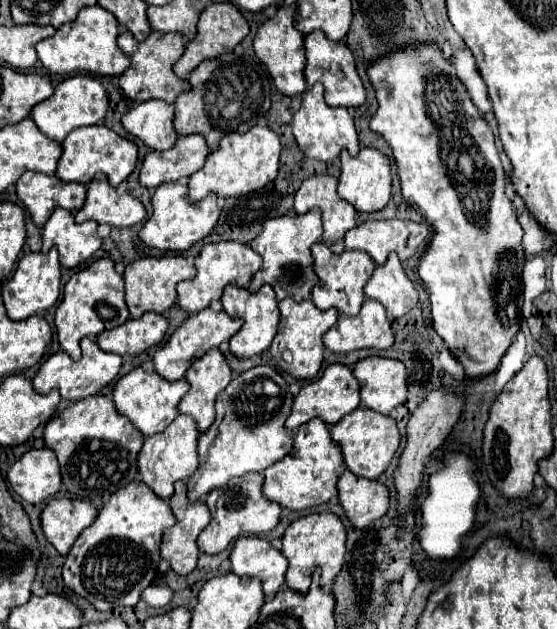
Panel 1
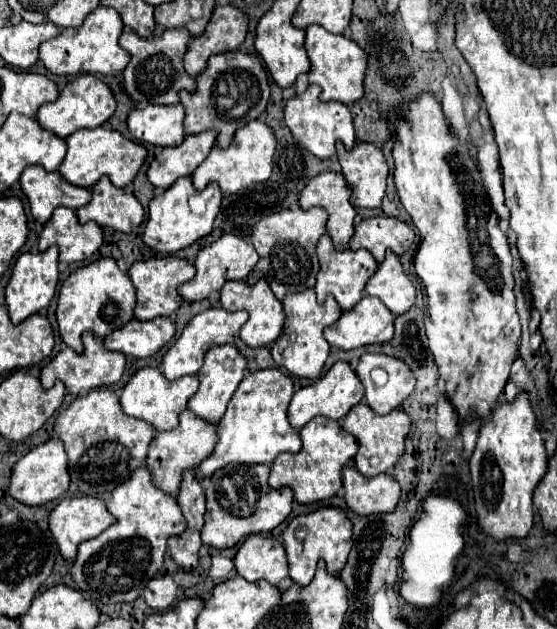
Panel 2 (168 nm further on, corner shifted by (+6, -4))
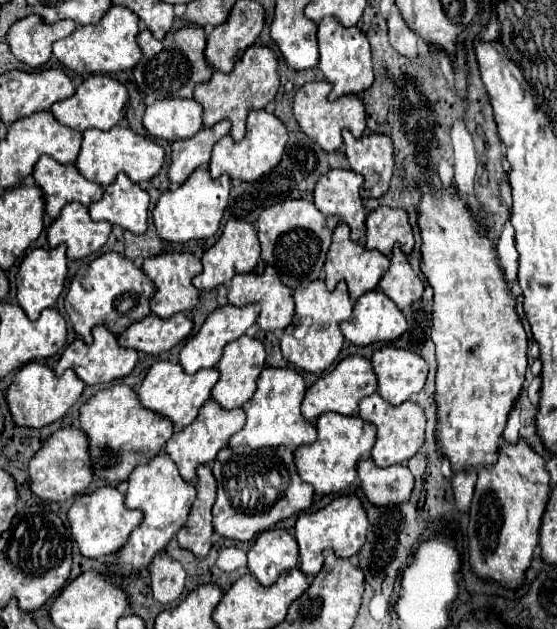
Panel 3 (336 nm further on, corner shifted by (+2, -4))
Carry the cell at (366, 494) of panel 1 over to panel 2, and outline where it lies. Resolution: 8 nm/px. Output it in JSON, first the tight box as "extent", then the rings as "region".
{"extent":[343,466,401,516],"region":[[[353,466],[343,470],[343,488],[345,502],[357,516],[393,512],[401,496],[399,484],[393,480],[393,476],[381,474],[365,478]]]}

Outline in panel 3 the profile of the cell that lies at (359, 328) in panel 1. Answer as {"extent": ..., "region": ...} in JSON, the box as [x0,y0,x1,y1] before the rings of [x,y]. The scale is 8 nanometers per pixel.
{"extent":[341,288,407,346],"region":[[[379,288],[355,300],[353,316],[341,324],[341,332],[355,346],[397,340],[407,330],[403,312]]]}

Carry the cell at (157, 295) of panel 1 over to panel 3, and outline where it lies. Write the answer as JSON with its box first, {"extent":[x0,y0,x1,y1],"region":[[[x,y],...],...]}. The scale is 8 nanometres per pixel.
{"extent":[143,252,203,318],"region":[[[167,252],[167,254],[147,258],[143,262],[143,270],[153,280],[153,284],[157,286],[157,292],[155,292],[155,296],[151,300],[153,314],[157,314],[161,318],[169,318],[169,316],[173,316],[177,312],[191,312],[197,306],[199,290],[193,286],[191,280],[197,274],[201,274],[201,270],[203,270],[199,258],[195,258],[189,252]]]}

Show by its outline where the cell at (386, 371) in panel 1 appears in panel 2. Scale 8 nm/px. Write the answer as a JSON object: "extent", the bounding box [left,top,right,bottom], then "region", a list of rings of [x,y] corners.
{"extent":[355,354,415,414],"region":[[[363,354],[355,374],[365,388],[365,404],[377,414],[397,410],[415,386],[415,376],[409,366],[385,354]]]}

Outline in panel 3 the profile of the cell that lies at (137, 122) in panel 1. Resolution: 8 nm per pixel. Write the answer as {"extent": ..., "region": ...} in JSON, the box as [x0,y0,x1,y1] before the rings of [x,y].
{"extent":[143,98,203,140],"region":[[[165,98],[147,106],[143,126],[155,138],[181,140],[203,128],[203,108],[195,100]]]}

